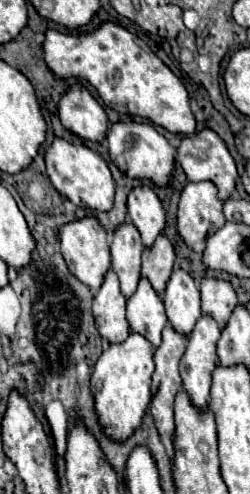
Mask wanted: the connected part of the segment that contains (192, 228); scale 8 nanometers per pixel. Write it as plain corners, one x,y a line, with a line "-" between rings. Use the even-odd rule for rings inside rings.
210,181
186,183
178,203
178,233
184,243
194,253
202,253
210,227
218,231
224,223
226,219
222,201
216,195
216,185

